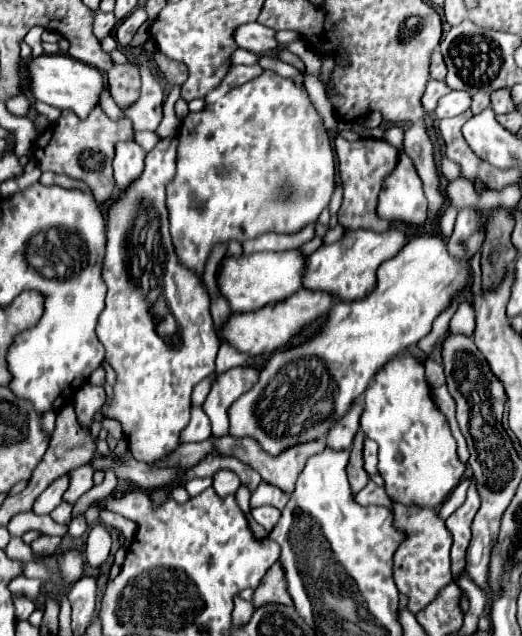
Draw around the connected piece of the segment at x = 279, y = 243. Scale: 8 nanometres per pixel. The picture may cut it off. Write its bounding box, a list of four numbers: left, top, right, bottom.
[243,223,315,255]

